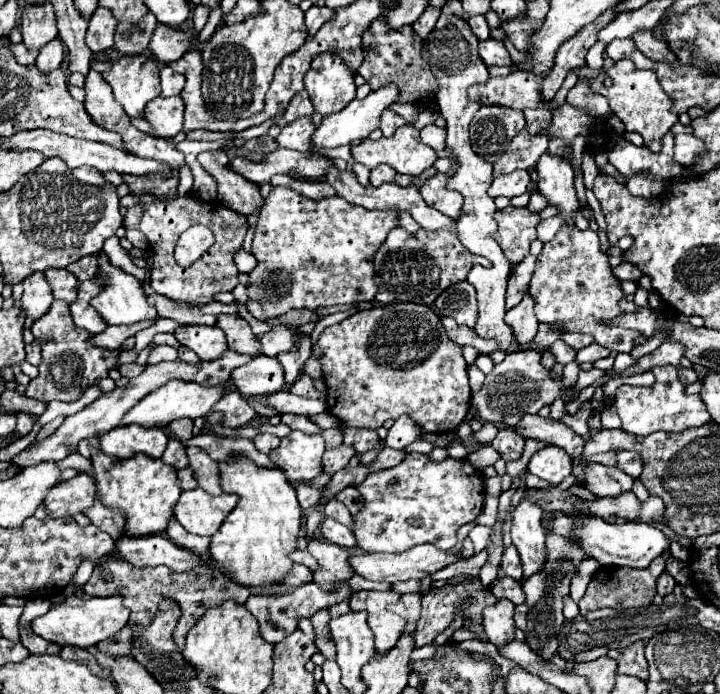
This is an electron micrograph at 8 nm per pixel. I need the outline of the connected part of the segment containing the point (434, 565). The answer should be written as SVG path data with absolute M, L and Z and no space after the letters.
M421 544L421 546L413 546L401 554L355 554L349 558L349 564L353 566L353 570L367 578L367 580L385 580L385 582L401 582L401 580L411 580L411 578L427 578L433 576L437 570L455 564L457 560L463 558L463 550L459 550L457 554L449 554L445 550L437 550L437 546L429 546L429 544Z

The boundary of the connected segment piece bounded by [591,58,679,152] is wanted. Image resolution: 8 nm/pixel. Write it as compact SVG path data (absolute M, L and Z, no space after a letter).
M621 58L619 62L615 62L615 66L603 70L591 82L591 88L593 92L603 94L609 100L611 110L623 120L627 132L639 132L645 138L645 146L653 152L661 150L661 140L665 132L669 132L669 128L679 120L679 116L671 110L673 100L669 98L669 94L663 92L653 70L637 70L627 58Z

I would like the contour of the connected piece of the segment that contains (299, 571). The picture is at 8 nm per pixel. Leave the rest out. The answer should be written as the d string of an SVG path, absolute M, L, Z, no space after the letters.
M295 564L291 568L291 574L285 578L285 584L289 584L291 588L299 588L307 582L313 580L313 572L307 568L307 566L301 566L301 564Z

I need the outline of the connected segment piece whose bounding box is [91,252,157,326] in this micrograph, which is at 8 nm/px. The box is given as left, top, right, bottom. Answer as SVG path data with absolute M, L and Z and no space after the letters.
M101 252L99 274L107 276L109 282L105 290L91 300L91 306L105 318L107 324L137 324L143 320L157 318L157 310L147 302L141 282L109 264L107 256Z

